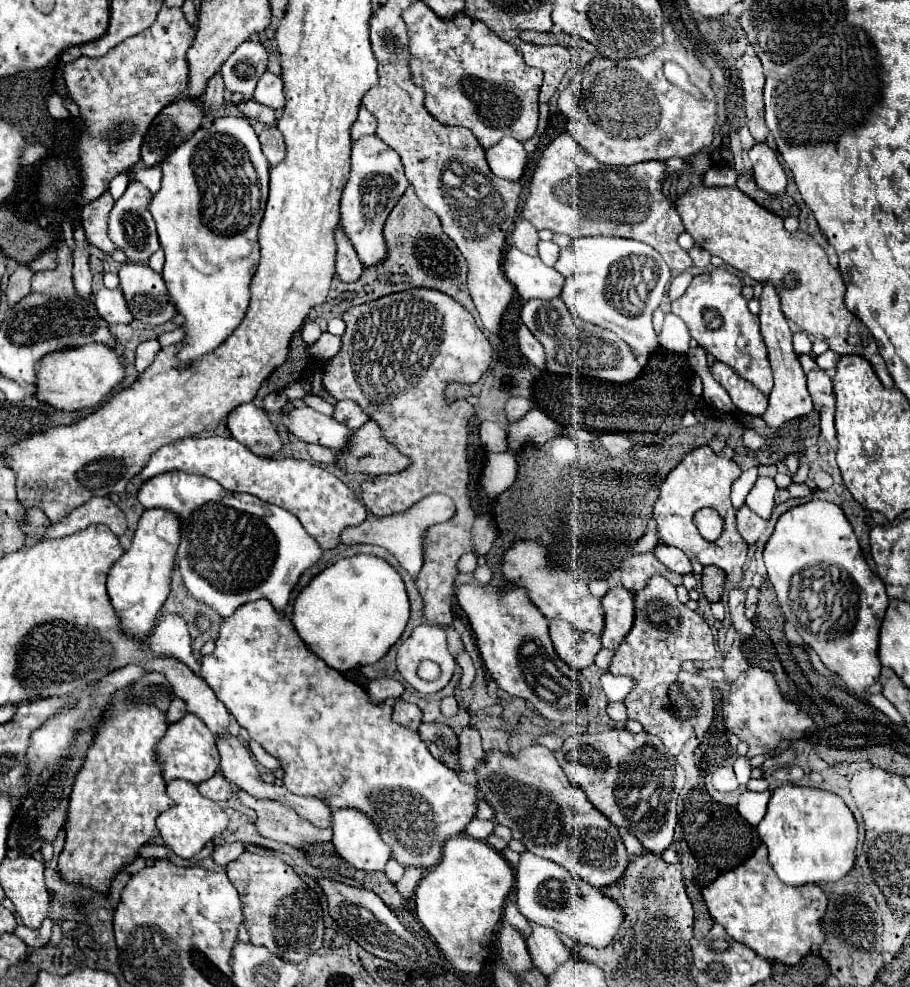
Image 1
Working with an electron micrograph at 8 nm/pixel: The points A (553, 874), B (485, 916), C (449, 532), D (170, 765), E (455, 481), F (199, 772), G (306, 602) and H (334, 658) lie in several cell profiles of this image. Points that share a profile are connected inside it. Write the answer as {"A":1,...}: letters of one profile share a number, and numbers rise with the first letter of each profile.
{"A":1,"B":2,"C":3,"D":4,"E":3,"F":4,"G":5,"H":5}

